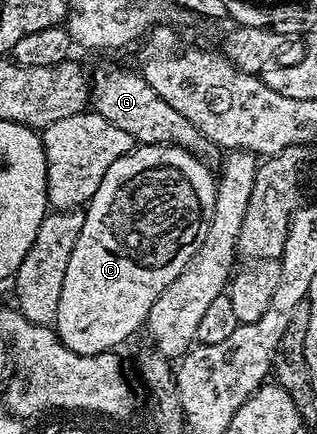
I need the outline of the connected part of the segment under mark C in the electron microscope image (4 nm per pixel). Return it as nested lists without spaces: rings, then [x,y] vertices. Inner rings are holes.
[[[140,144],[110,164],[102,184],[98,184],[98,192],[94,192],[84,210],[82,232],[78,232],[78,244],[74,244],[70,264],[66,264],[66,280],[62,280],[62,297],[54,323],[63,346],[76,354],[107,354],[120,348],[116,346],[147,323],[154,300],[183,272],[210,228],[216,178],[204,162],[207,161],[181,146]]]

